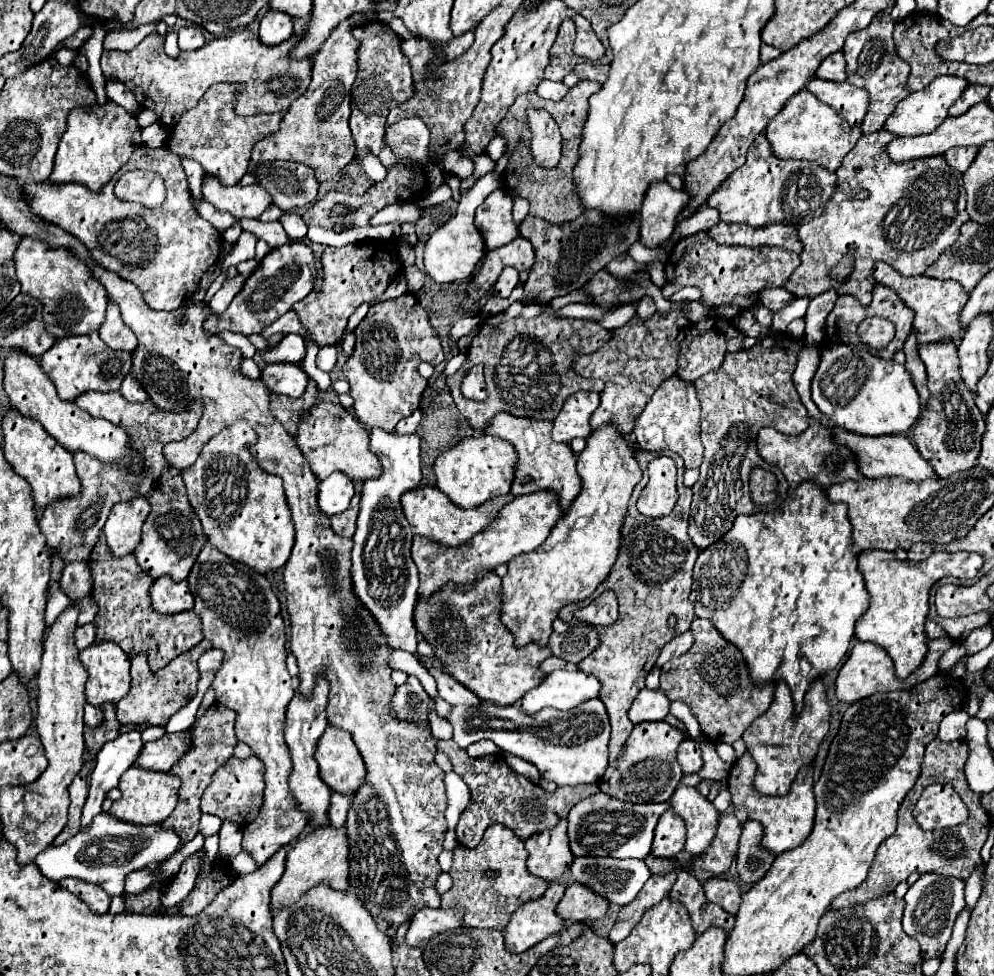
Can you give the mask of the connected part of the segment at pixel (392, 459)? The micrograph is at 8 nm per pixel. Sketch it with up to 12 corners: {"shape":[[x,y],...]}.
{"shape":[[372,429],[354,593],[416,655],[418,573],[400,497],[422,481],[420,435]]}

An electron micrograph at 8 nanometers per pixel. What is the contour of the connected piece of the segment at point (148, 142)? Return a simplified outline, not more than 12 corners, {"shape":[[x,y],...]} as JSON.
{"shape":[[164,125],[140,129],[142,145],[160,147],[168,137]]}

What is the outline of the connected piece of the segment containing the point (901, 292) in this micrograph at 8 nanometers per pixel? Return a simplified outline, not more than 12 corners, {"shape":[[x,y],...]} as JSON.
{"shape":[[888,263],[872,277],[916,313],[918,345],[960,343],[968,293],[956,281],[900,277]]}

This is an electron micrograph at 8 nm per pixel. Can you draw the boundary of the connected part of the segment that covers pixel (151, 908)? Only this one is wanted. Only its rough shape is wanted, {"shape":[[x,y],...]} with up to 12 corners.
{"shape":[[172,879],[156,881],[144,893],[124,893],[124,913],[162,913]]}

